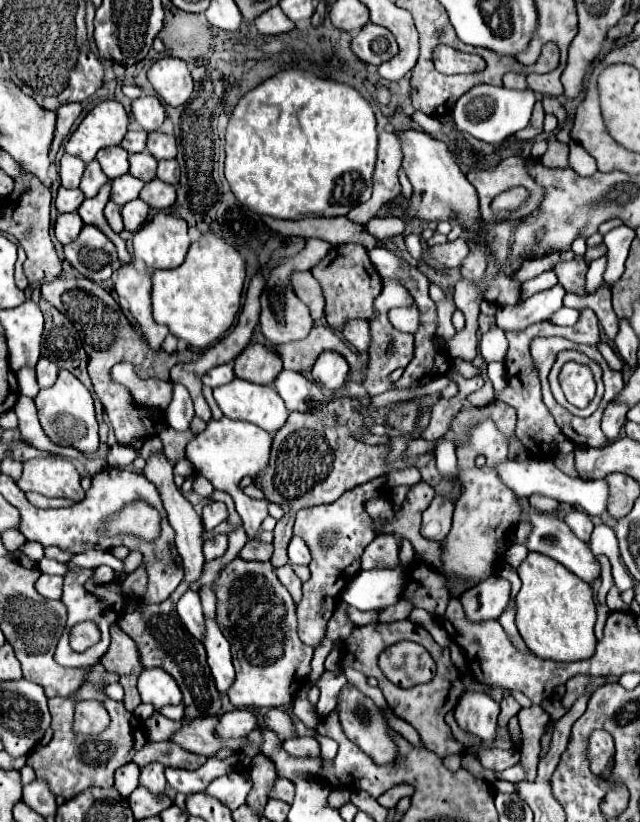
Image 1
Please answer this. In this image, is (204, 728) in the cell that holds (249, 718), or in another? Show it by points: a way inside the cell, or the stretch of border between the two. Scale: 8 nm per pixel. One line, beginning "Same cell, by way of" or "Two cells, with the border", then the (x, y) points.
Two cells, with the border (217, 716), (218, 724), (215, 726), (214, 733), (216, 733), (218, 737), (221, 737), (223, 740), (237, 740), (237, 738), (246, 738)

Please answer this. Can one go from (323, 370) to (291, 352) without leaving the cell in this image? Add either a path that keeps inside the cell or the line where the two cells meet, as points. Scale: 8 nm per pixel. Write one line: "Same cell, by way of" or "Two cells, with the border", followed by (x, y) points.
Two cells, with the border (311, 372), (317, 358), (325, 352), (339, 353), (339, 356), (344, 357), (349, 363), (351, 372)

